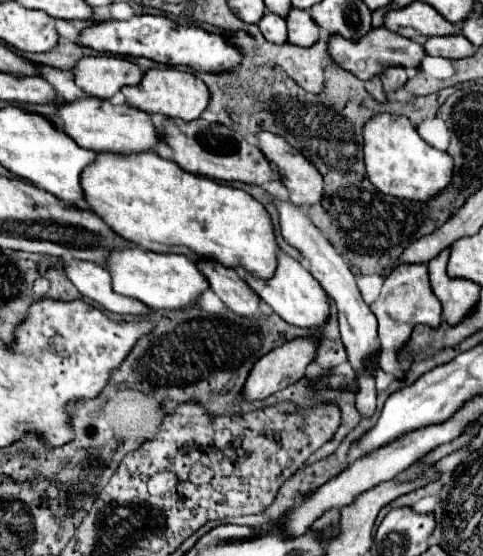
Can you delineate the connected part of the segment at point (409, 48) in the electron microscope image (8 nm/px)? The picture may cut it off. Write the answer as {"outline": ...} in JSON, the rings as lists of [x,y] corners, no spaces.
{"outline":[[[371,29],[371,35],[363,37],[363,41],[347,41],[343,37],[329,37],[329,49],[333,63],[341,65],[343,69],[351,71],[361,81],[369,81],[375,75],[381,75],[389,67],[405,67],[405,69],[419,69],[425,53],[425,47],[417,41],[411,41],[403,35],[391,33],[389,29]]]}

